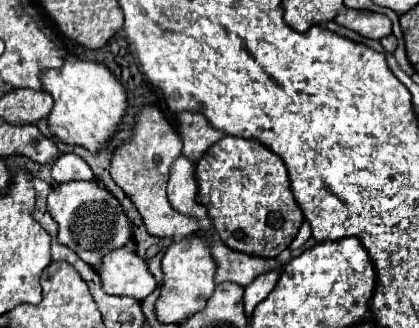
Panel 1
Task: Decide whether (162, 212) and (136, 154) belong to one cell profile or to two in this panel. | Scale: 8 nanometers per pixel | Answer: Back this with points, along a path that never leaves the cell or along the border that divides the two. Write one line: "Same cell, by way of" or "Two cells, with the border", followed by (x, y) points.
Same cell, by way of (148, 184)

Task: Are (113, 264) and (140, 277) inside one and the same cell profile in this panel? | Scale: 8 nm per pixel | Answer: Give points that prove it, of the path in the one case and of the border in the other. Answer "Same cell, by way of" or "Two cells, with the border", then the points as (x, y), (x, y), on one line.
Same cell, by way of (112, 269), (132, 273)

